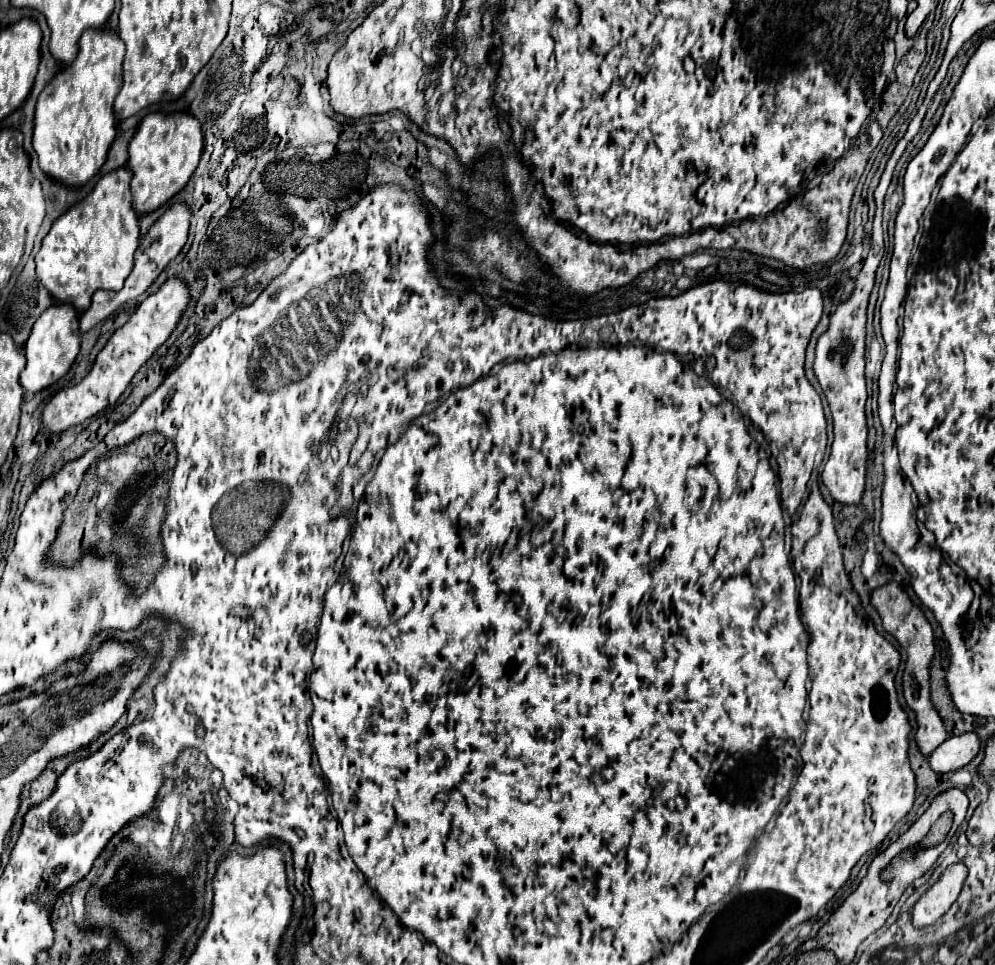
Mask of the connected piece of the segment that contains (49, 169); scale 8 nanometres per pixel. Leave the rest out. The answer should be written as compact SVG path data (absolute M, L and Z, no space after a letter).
M85 30L79 38L79 54L55 78L45 86L39 94L37 110L35 110L35 132L33 132L33 148L39 156L39 168L53 180L63 182L67 186L83 186L89 178L97 174L103 166L107 150L117 134L117 118L113 114L113 100L117 90L121 88L121 62L125 54L125 44L117 34L109 34L105 30Z

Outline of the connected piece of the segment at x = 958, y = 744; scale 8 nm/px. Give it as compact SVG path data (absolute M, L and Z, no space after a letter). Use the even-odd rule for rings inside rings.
M963 734L945 740L929 758L929 766L937 776L965 768L979 752L977 734Z

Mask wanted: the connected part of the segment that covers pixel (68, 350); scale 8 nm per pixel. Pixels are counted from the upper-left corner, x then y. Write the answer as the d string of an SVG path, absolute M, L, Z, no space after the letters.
M53 304L37 322L33 324L31 336L25 342L25 356L27 356L27 366L21 372L21 386L29 392L35 394L53 382L57 382L61 376L67 374L71 364L75 362L79 354L79 314L73 310L73 306L67 304Z

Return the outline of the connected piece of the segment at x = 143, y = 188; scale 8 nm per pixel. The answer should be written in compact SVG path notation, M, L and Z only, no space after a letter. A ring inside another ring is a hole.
M153 112L141 120L133 142L129 144L129 168L133 172L131 192L133 208L139 214L147 214L163 206L171 196L175 196L195 172L203 152L203 132L201 122L189 112L161 114Z

